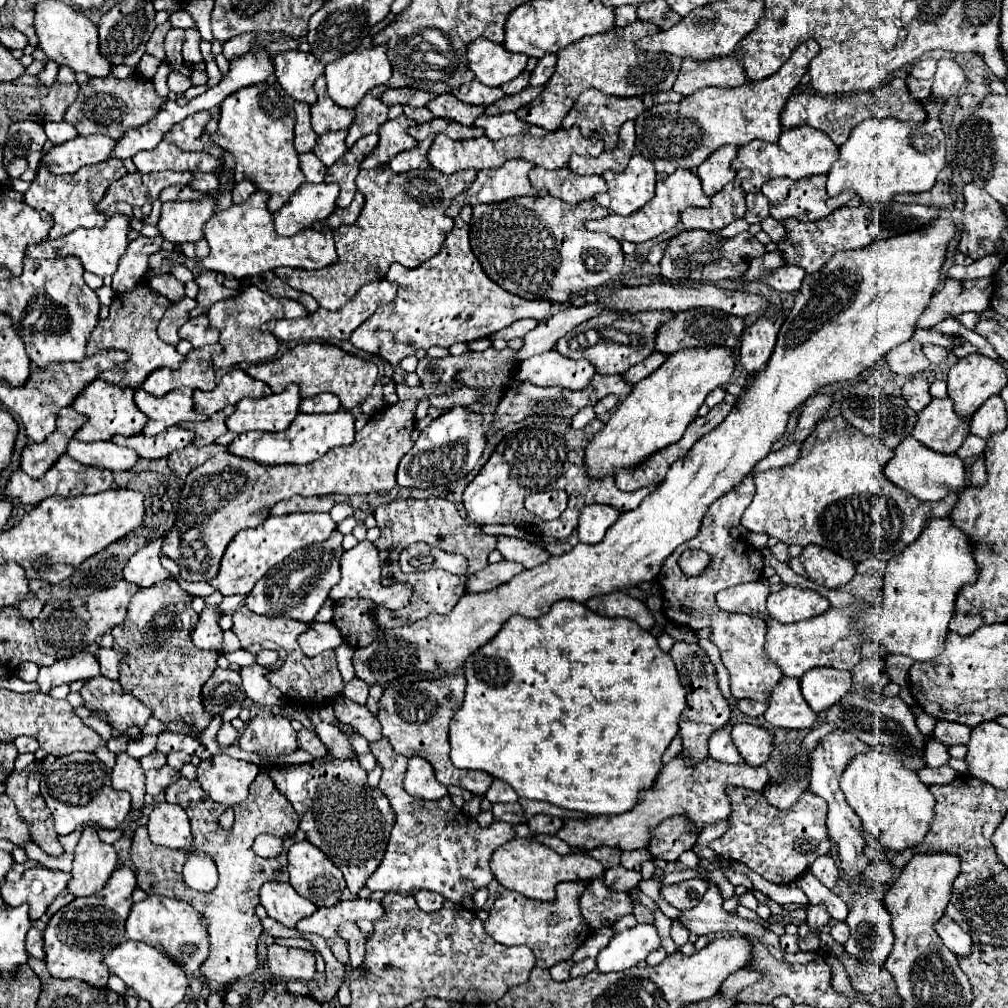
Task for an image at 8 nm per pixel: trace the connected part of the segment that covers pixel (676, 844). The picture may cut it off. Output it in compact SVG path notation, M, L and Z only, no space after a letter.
M685 816L669 818L651 830L653 838L649 844L649 852L655 858L675 862L685 850L689 850L697 842L699 832L699 826L691 824Z

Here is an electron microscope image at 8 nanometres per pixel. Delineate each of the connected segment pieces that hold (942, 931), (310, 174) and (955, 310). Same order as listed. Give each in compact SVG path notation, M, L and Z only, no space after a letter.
M943 916L937 924L935 924L935 932L939 934L939 938L943 940L943 944L959 956L967 956L971 952L973 940L969 938L969 934L965 934L961 930L961 926L957 922L953 922L949 916Z
M305 152L305 154L299 154L299 168L303 170L307 182L313 182L313 184L319 184L323 182L323 176L325 176L325 166L317 160L317 156L313 152Z
M947 276L943 288L937 290L933 294L933 298L929 300L929 306L927 306L929 314L923 314L919 317L917 328L931 330L941 320L955 318L963 312L983 314L989 308L989 300L991 300L991 290L989 288L967 290L967 288L963 288L961 282Z

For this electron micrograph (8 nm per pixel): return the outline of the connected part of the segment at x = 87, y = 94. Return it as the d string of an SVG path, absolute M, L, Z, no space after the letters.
M131 74L125 80L119 80L115 76L109 76L109 80L89 78L89 82L79 86L77 100L67 108L65 122L73 124L81 136L105 134L117 140L117 136L123 136L125 132L145 124L145 120L157 114L163 104L165 100L155 92L153 82L139 74Z

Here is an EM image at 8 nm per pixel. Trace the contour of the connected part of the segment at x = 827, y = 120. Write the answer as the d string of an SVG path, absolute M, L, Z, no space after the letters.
M895 78L889 84L879 86L875 90L867 90L863 94L851 94L845 98L835 98L835 96L829 98L829 96L819 96L819 94L815 94L815 96L813 94L791 96L781 112L781 126L783 128L805 126L805 124L813 126L813 128L829 134L829 138L837 146L841 146L849 138L849 132L865 118L887 118L887 116L893 116L899 120L911 120L911 122L925 120L923 104L909 96L909 90L901 78Z

